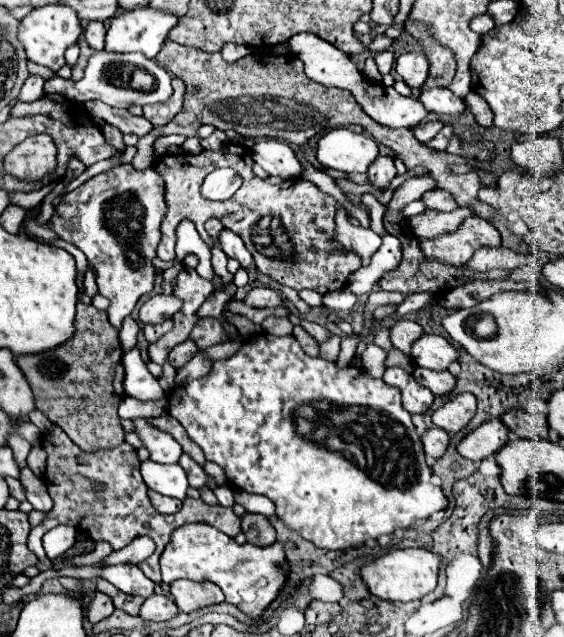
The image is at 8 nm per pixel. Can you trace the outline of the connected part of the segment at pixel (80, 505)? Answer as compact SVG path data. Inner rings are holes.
M55 426L51 434L43 438L43 448L47 452L47 472L45 472L45 484L49 490L49 496L53 498L55 506L51 512L45 516L45 520L31 530L29 534L29 550L39 558L45 560L45 550L41 546L41 538L47 530L59 526L59 524L69 524L75 526L79 532L85 532L91 540L99 542L105 540L113 546L113 550L119 550L127 546L135 536L151 536L157 544L155 558L149 558L139 564L143 574L153 580L157 586L163 584L161 580L161 570L159 570L159 556L165 550L171 532L183 524L189 522L205 522L211 526L217 526L217 530L225 532L227 536L235 538L241 532L241 518L225 506L209 506L203 500L187 497L183 501L179 512L171 515L159 514L147 496L147 486L139 474L139 458L137 450L129 444L121 444L113 450L101 450L101 452L81 452L77 444L61 432L61 428ZM93 484L101 484L103 490L93 490Z

